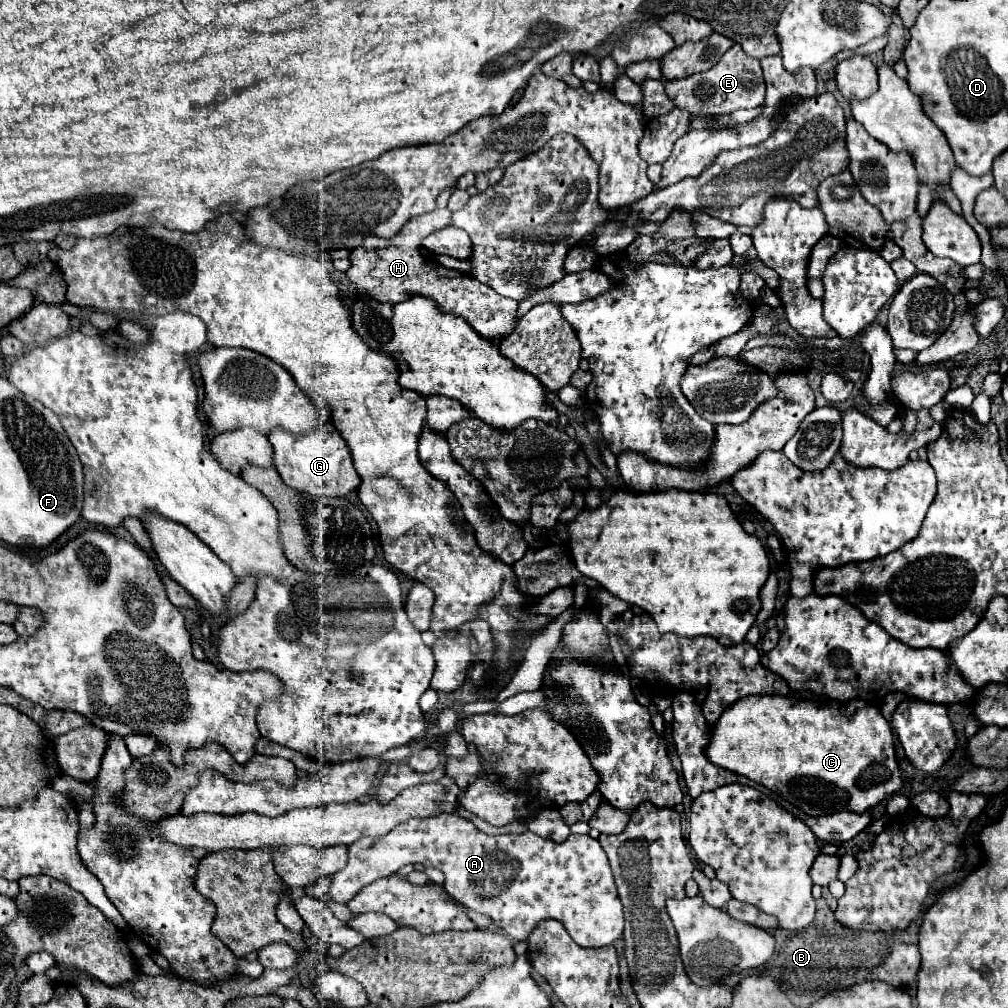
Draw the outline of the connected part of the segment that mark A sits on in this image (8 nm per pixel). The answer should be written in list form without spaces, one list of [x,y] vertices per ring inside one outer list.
[[[439,813],[433,815],[431,819],[407,819],[407,823],[401,823],[399,827],[395,827],[395,831],[389,831],[383,839],[377,841],[373,839],[355,841],[349,847],[347,867],[331,875],[333,883],[327,891],[327,897],[339,903],[347,903],[361,887],[381,877],[393,875],[399,867],[409,863],[415,865],[417,861],[425,867],[435,867],[443,871],[447,893],[453,899],[471,907],[473,911],[491,917],[491,921],[495,925],[500,925],[503,933],[513,941],[523,941],[525,935],[541,919],[561,921],[571,938],[581,947],[603,947],[623,935],[623,921],[625,921],[623,905],[617,897],[617,887],[613,883],[605,851],[599,847],[597,839],[591,839],[589,835],[571,833],[565,843],[551,843],[551,839],[543,839],[529,831],[519,835],[513,833],[485,835],[483,831],[475,829],[471,821],[449,813]]]

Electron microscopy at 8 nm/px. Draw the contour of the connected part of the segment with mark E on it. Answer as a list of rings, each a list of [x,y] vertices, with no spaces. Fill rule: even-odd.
[[[735,43],[713,69],[675,81],[663,79],[663,83],[675,107],[689,111],[691,115],[719,115],[739,109],[755,109],[765,101],[765,81],[759,59],[747,57],[739,43]]]

